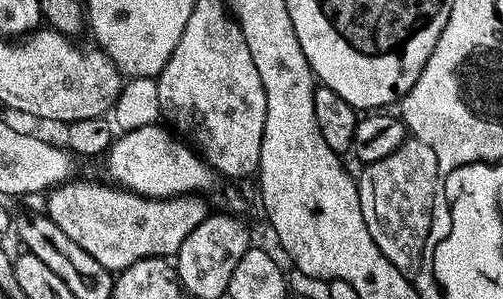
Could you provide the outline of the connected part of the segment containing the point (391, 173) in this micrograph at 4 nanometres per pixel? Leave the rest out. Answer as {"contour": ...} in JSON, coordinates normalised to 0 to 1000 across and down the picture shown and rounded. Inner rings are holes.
{"contour":[[[809,465],[771,528],[740,542],[718,565],[720,592],[708,612],[716,649],[716,716],[732,753],[740,809],[755,823],[755,849],[795,903],[795,916],[829,926],[845,860],[857,729],[863,726],[863,666],[871,645],[871,545],[867,502],[841,468]]]}

